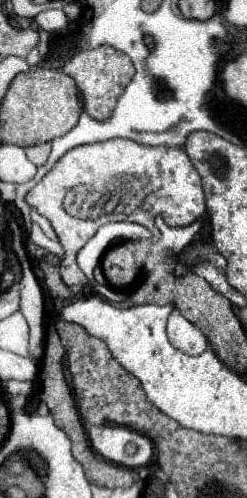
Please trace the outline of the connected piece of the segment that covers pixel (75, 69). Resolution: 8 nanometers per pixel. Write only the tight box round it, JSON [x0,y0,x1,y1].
[63,46,135,120]

